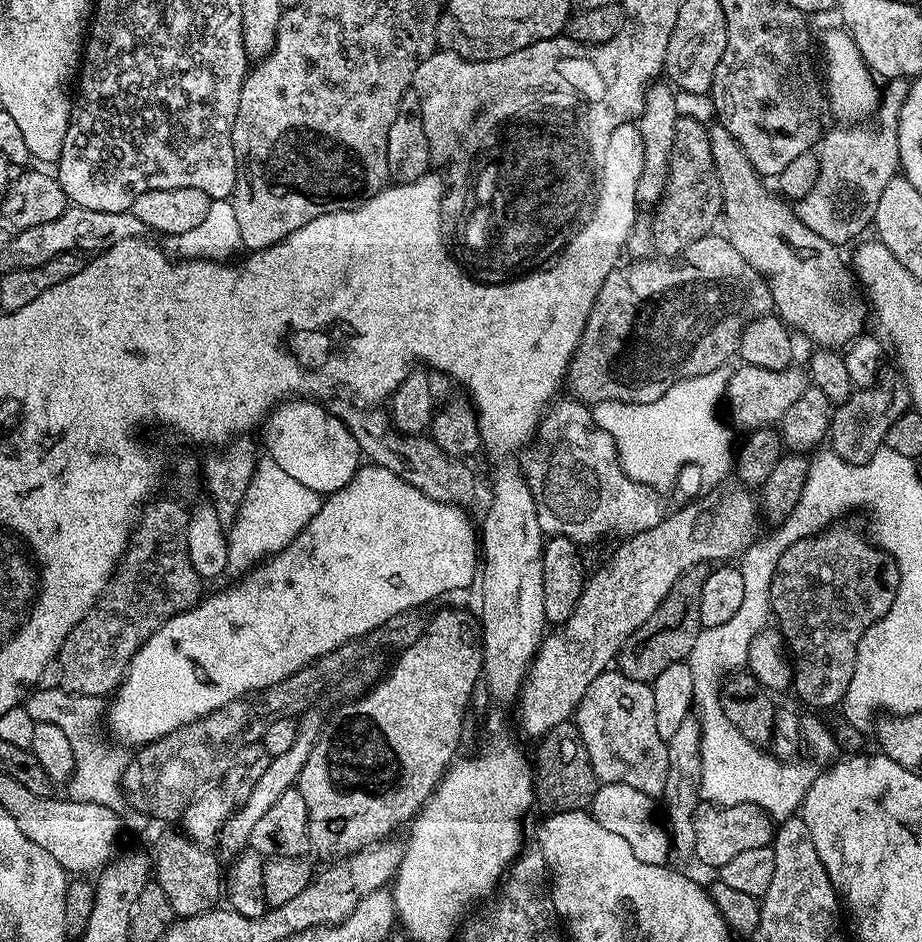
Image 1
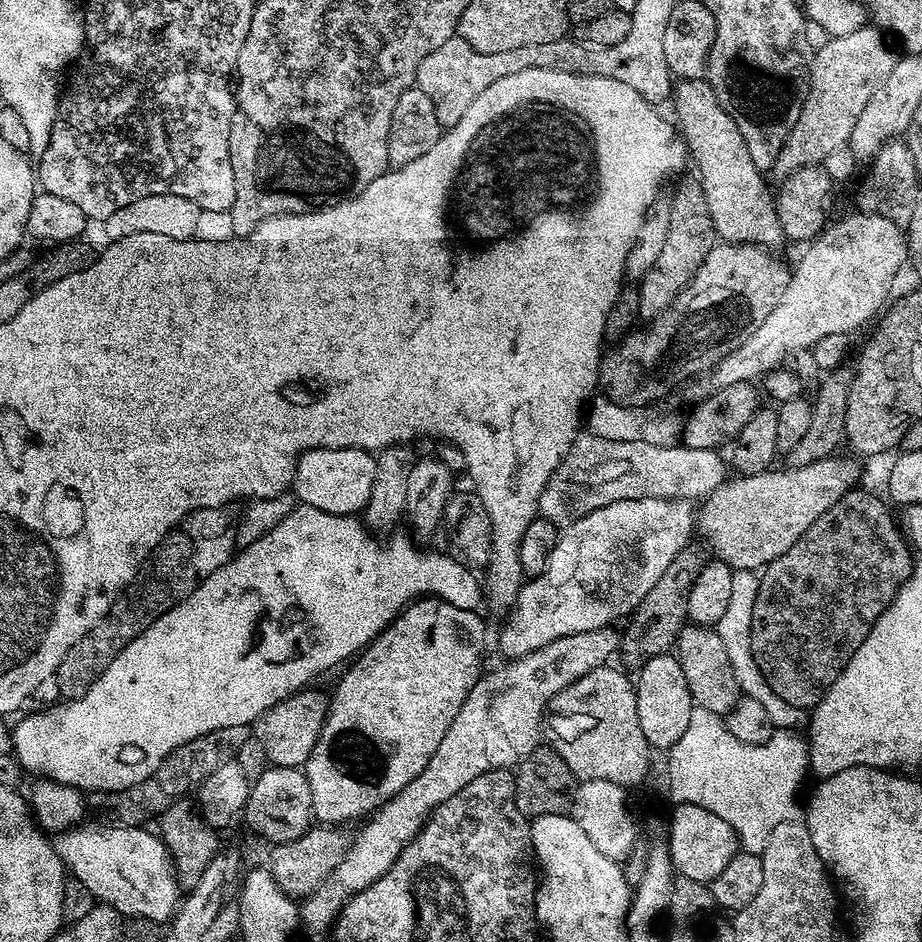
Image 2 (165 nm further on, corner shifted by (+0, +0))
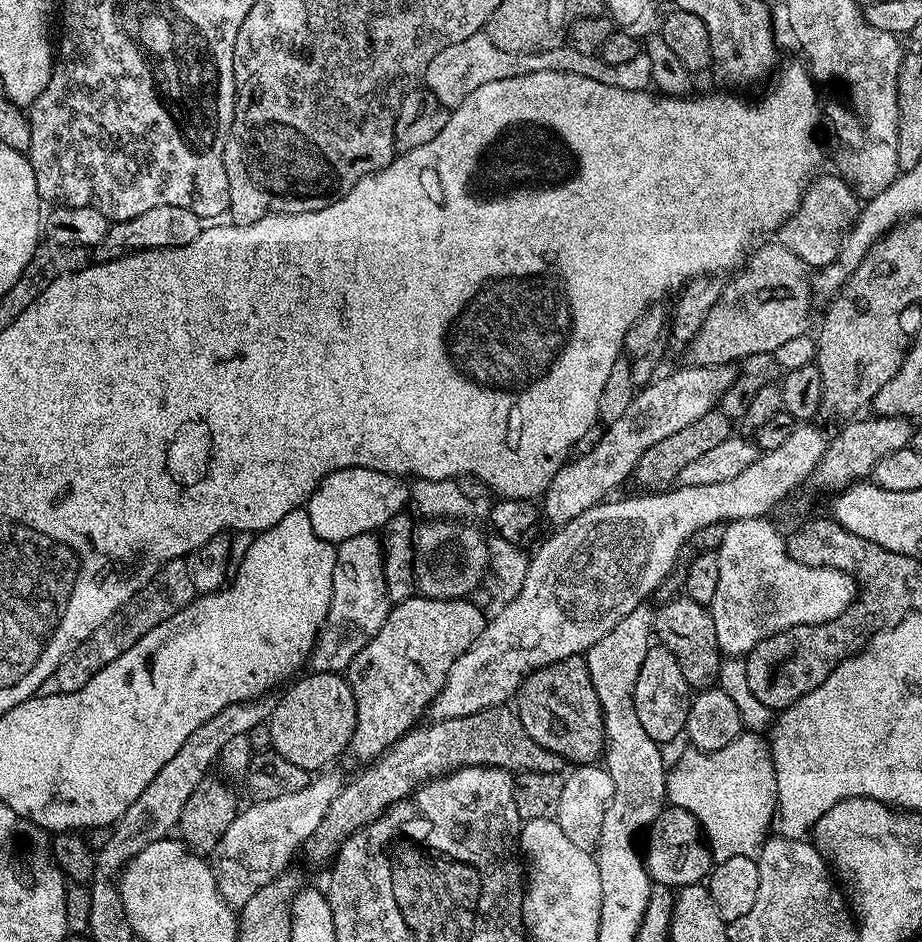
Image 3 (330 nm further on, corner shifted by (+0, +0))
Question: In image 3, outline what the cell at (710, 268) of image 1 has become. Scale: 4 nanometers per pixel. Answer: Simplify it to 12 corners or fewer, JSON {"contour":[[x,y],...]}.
{"contour":[[762,245],[711,305],[701,365],[774,354],[809,331],[808,265]]}

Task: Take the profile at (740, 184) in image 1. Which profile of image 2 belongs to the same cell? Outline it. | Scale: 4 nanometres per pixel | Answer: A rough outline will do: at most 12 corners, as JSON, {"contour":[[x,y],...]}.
{"contour":[[707,79],[675,123],[717,237],[776,250],[776,201]]}

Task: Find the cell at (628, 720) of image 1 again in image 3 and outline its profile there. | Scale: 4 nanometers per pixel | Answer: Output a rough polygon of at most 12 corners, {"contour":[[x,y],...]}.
{"contour":[[581,655],[532,672],[516,713],[576,766],[603,755],[604,715]]}

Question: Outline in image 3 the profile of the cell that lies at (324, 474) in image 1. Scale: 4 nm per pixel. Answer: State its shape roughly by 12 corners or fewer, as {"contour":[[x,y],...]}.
{"contour":[[343,468],[308,499],[314,534],[335,546],[383,529],[409,504],[409,485]]}

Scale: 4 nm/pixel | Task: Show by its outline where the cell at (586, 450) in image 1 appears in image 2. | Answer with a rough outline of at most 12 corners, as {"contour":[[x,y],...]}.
{"contour":[[584,430],[538,512],[563,530],[638,498],[700,502],[714,448]]}

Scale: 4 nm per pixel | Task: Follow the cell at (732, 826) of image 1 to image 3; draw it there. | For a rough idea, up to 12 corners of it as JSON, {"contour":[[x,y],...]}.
{"contour":[[664,807],[647,829],[644,865],[679,890],[714,867],[690,810]]}

